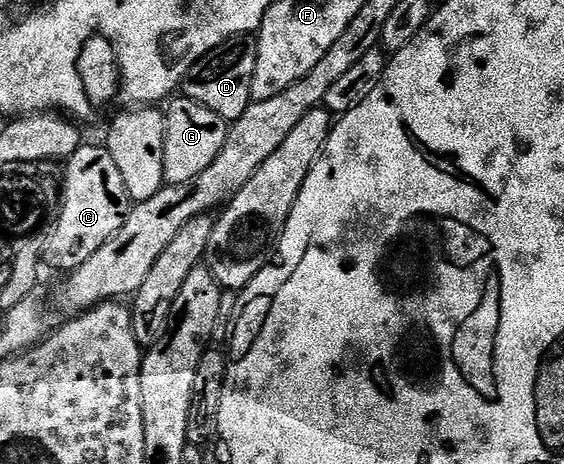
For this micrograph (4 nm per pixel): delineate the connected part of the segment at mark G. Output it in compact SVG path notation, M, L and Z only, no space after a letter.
M187 98L179 99L173 99L167 105L169 108L166 108L164 117L166 134L164 135L162 166L164 179L168 184L185 184L198 178L198 174L202 174L202 170L206 170L206 166L210 166L210 162L218 158L230 127L229 121L218 118L214 110L206 110L206 106Z

